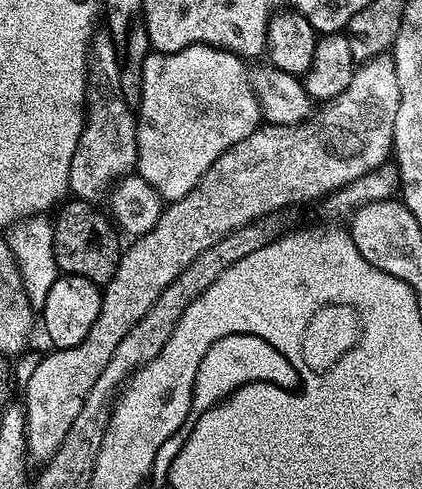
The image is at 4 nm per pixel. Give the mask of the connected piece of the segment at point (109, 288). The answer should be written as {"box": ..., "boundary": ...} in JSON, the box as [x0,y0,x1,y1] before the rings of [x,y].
{"box":[27,53,401,464],"boundary":[[[390,53],[377,56],[371,62],[364,62],[358,67],[349,82],[349,88],[341,92],[341,96],[332,98],[322,107],[323,115],[319,122],[306,120],[294,126],[260,125],[259,129],[245,136],[233,148],[221,152],[217,160],[201,176],[199,183],[181,200],[164,205],[163,214],[157,224],[149,228],[149,232],[138,235],[131,247],[120,253],[117,272],[113,272],[113,280],[102,287],[103,299],[101,312],[97,320],[93,320],[93,328],[89,328],[89,336],[81,340],[73,348],[64,350],[52,349],[35,366],[35,371],[27,378],[27,457],[32,463],[45,464],[61,448],[61,440],[65,440],[65,432],[69,432],[77,412],[81,412],[81,404],[85,404],[85,396],[89,396],[89,388],[93,388],[97,376],[109,364],[109,356],[121,344],[121,336],[137,324],[157,304],[157,298],[201,252],[213,248],[217,240],[229,236],[237,228],[258,223],[259,218],[271,214],[274,210],[283,210],[294,202],[311,202],[314,198],[326,199],[329,194],[341,189],[358,177],[365,176],[379,165],[386,163],[393,154],[393,124],[397,120],[397,104],[401,100],[401,88],[397,88],[397,68],[394,57]]]}

